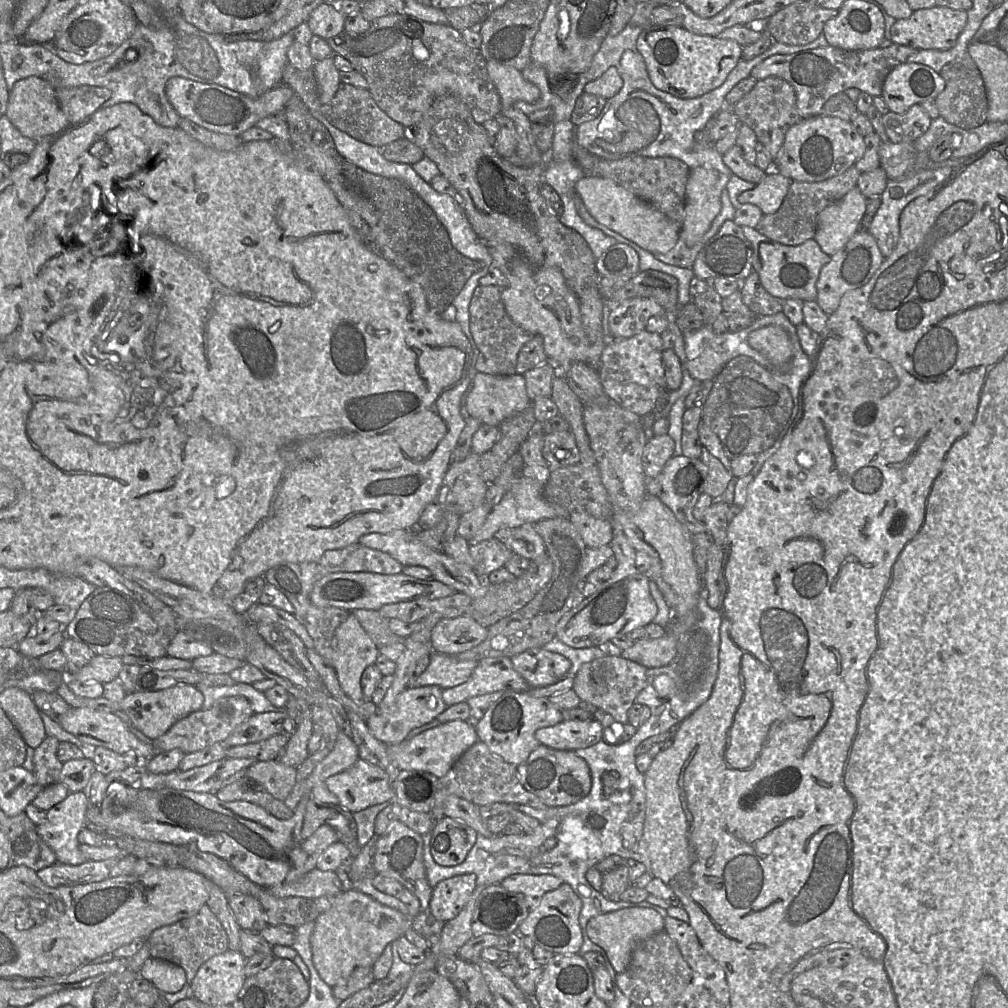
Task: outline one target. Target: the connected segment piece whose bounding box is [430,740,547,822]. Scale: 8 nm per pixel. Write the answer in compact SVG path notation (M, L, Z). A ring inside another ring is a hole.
M480 740L461 755L445 776L438 778L438 788L430 811L434 822L445 817L445 802L450 795L458 796L478 806L499 802L515 806L528 805L537 809L547 808L539 797L521 784L517 767L492 753Z

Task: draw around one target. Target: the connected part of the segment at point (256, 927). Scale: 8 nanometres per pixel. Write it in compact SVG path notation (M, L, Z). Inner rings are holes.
M231 894L228 905L242 930L259 933L267 925L267 915L259 900L251 895Z

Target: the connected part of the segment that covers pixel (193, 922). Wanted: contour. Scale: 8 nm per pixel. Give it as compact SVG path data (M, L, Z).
M207 905L202 906L191 917L155 929L146 942L149 945L150 957L163 959L182 967L186 972L187 983L191 983L203 963L229 949L227 933Z

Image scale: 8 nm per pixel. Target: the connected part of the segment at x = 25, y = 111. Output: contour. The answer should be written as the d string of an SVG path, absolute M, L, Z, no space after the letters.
M38 76L21 79L13 85L9 92L5 115L23 136L35 141L48 135L58 134L70 126L59 106L54 87Z

